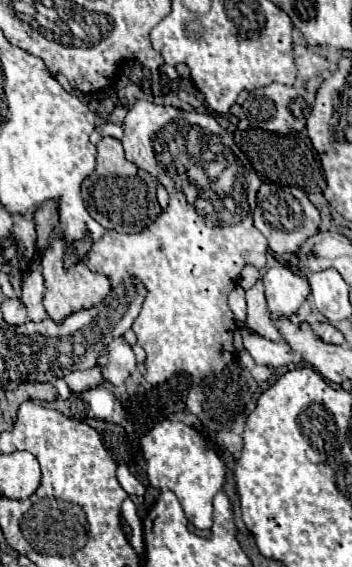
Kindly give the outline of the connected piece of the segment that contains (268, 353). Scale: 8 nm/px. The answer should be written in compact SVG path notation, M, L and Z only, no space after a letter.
M239 323L239 331L241 331L241 337L243 337L243 345L251 353L255 363L271 365L271 367L285 367L285 365L291 365L291 363L301 363L301 355L295 353L287 343L265 339L263 335L249 331L241 323Z

